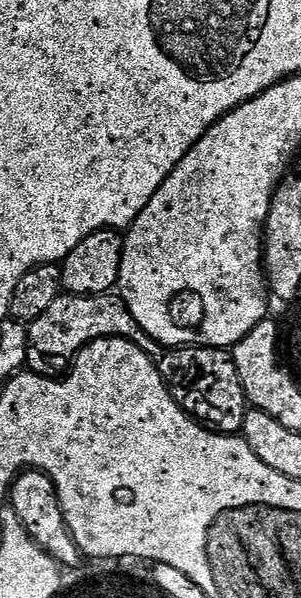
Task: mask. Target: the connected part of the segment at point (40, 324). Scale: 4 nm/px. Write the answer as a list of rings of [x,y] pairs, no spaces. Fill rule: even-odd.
[[[62,294],[58,302],[42,314],[32,324],[27,325],[28,346],[33,353],[40,356],[68,356],[75,357],[88,344],[96,340],[106,340],[110,336],[120,336],[124,340],[132,340],[141,346],[147,345],[150,338],[138,326],[134,314],[116,294],[105,294],[102,296],[69,296]]]

